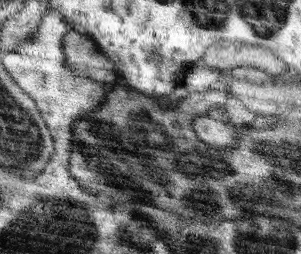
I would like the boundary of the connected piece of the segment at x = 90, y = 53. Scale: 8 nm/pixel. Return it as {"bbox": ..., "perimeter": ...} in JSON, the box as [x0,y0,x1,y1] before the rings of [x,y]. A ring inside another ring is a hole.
{"bbox":[63,29,116,83],"perimeter":[[[72,29],[67,36],[64,36],[63,48],[67,58],[67,67],[73,73],[91,77],[100,83],[114,83],[116,66],[104,56],[94,40]]]}

